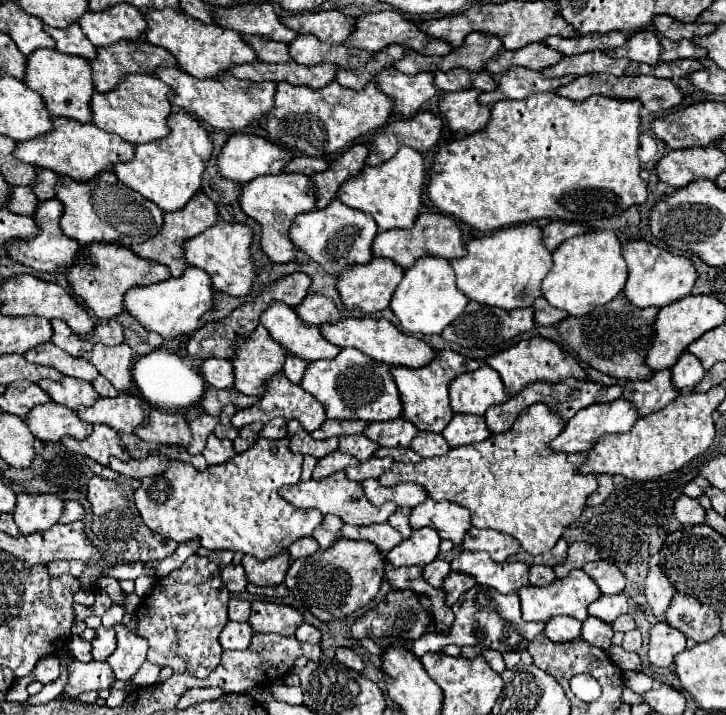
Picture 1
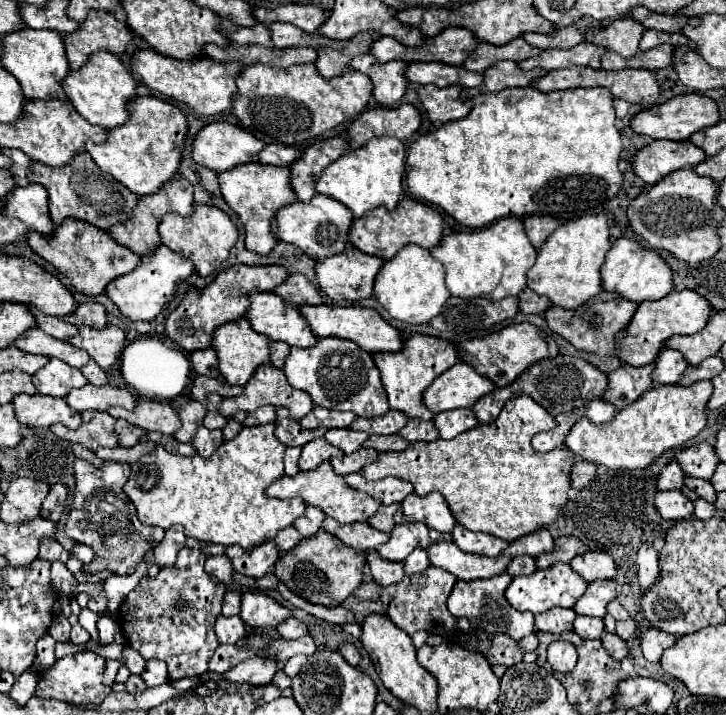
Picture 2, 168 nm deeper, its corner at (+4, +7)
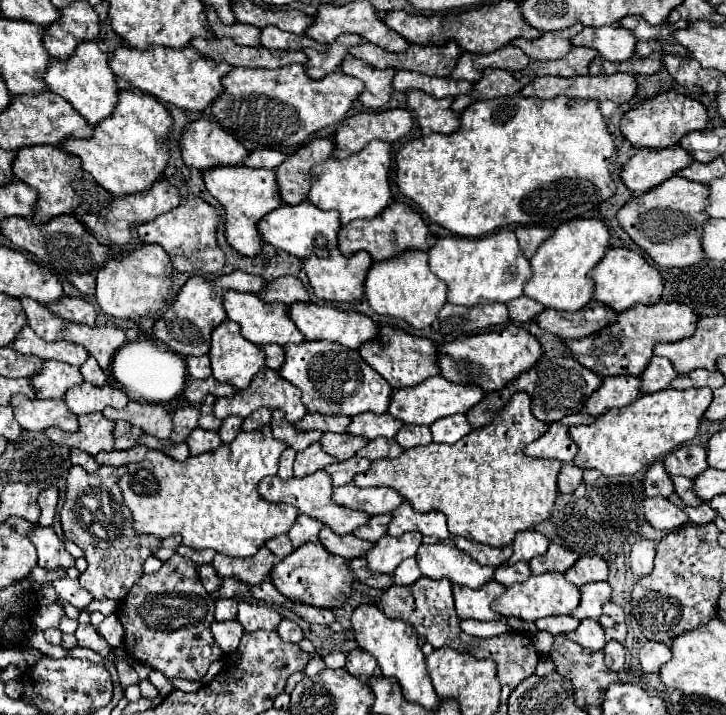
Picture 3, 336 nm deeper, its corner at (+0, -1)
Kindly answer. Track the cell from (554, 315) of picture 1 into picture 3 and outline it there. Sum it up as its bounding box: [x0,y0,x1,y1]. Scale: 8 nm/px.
[506,295,544,323]

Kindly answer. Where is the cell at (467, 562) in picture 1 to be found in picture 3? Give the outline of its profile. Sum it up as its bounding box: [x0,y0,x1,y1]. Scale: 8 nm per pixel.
[416,543,494,587]

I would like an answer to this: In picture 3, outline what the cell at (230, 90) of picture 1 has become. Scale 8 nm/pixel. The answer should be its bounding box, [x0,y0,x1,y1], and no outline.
[110,45,230,111]

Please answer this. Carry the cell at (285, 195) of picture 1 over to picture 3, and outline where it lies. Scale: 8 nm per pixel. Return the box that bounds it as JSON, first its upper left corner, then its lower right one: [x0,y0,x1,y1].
[202,165,282,257]

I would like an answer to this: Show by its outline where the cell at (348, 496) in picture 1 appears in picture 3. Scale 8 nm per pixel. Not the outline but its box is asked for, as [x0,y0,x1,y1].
[258,469,370,535]

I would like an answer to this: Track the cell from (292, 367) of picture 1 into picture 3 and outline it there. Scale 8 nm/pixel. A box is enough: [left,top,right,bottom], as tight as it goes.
[258,345,284,371]

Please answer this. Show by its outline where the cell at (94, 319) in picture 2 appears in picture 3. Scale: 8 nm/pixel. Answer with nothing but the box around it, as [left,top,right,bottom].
[48,295,96,325]

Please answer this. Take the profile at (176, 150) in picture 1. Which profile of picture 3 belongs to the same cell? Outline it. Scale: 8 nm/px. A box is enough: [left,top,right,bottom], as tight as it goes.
[62,91,172,195]

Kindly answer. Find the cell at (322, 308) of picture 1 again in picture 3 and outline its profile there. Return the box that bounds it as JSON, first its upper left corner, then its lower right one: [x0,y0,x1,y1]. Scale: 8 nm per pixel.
[258,277,310,305]

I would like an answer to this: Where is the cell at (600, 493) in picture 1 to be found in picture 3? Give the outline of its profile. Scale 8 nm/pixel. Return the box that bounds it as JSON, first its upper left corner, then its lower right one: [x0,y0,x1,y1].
[558,465,582,493]

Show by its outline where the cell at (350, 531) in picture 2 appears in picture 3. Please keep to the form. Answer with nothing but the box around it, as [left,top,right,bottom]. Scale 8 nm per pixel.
[318,527,372,561]

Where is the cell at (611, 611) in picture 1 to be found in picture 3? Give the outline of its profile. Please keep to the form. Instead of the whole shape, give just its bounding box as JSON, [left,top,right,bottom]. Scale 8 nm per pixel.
[572,581,610,619]

